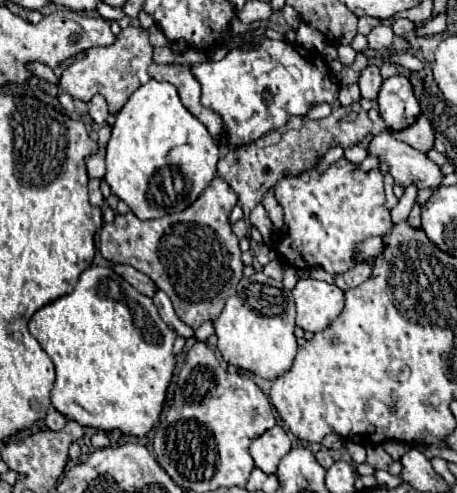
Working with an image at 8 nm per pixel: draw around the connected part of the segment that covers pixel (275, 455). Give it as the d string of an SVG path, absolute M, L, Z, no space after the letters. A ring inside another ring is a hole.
M279 425L271 427L251 443L251 457L255 467L265 473L275 473L279 461L287 455L287 451L291 451L291 441Z

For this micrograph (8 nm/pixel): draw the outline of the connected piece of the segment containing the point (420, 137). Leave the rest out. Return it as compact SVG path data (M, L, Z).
M421 115L411 127L407 127L407 129L403 129L403 131L399 131L399 133L387 129L387 133L391 133L391 135L393 135L395 139L399 139L399 141L409 143L409 145L415 147L417 151L427 153L427 151L433 149L433 129L431 129L429 119L423 117L423 115Z

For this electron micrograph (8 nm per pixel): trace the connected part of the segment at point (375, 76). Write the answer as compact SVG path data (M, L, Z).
M367 65L365 71L361 73L361 79L359 79L361 97L365 97L365 99L369 99L369 101L375 101L377 95L379 95L381 83L383 83L383 77L381 77L381 73L379 73L379 67Z

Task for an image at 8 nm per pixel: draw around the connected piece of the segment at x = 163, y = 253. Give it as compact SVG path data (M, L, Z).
M215 177L199 199L181 213L147 221L137 219L131 211L125 215L117 213L113 223L103 225L99 249L107 261L133 265L149 275L169 295L179 319L197 329L223 311L227 297L235 293L243 275L239 239L229 223L229 213L235 205L235 191L221 177Z

